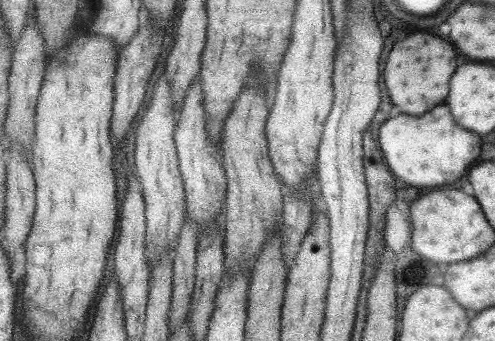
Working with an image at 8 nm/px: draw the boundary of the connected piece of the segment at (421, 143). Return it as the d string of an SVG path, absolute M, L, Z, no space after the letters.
M435 106L423 116L399 114L383 122L377 134L377 146L382 152L387 168L399 180L411 186L441 186L455 182L465 174L479 156L479 142L473 132L459 128L447 106Z

